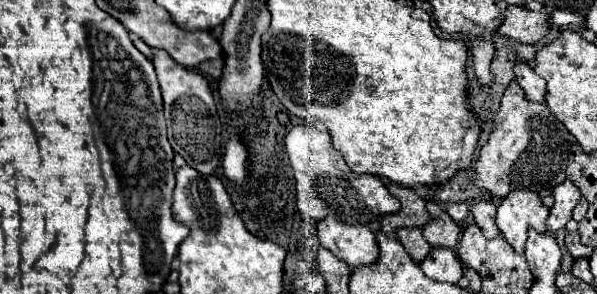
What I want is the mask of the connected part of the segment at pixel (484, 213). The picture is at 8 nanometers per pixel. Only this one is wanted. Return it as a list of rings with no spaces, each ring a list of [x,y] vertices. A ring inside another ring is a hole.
[[[478,201],[474,207],[472,207],[472,215],[474,215],[474,221],[476,225],[482,229],[484,237],[486,239],[494,239],[500,235],[494,219],[496,219],[496,205],[490,203],[490,201]]]

